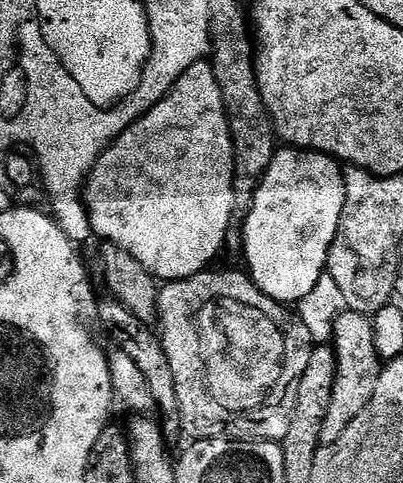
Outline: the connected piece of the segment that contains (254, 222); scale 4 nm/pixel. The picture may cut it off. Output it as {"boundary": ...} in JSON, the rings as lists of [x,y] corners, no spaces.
{"boundary":[[[279,149],[276,150],[273,161],[269,169],[264,173],[263,178],[259,181],[259,188],[255,191],[255,200],[251,202],[251,208],[245,212],[247,219],[243,223],[241,230],[241,251],[247,254],[247,267],[250,277],[254,283],[266,293],[270,299],[275,299],[278,303],[284,305],[298,305],[303,298],[312,293],[313,287],[317,281],[327,271],[327,258],[331,252],[331,246],[335,240],[335,234],[341,221],[341,213],[345,209],[345,181],[343,180],[344,168],[338,159],[332,159],[329,155],[322,155],[320,151],[305,151],[302,149]]]}

